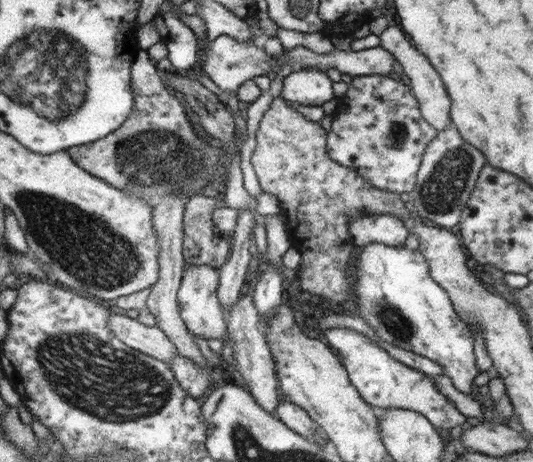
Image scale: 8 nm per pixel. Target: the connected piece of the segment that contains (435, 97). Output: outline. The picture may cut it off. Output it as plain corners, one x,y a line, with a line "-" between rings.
391,26
380,35
380,47
387,50
394,59
399,61
397,67
399,70
404,71
411,81
413,94
415,94
415,98
417,98
419,106
421,106
423,118
440,132
447,125
453,124
450,117
451,99
447,96
447,90
443,86
437,70
429,64
429,60
413,46
410,40
407,40
407,37
401,29

